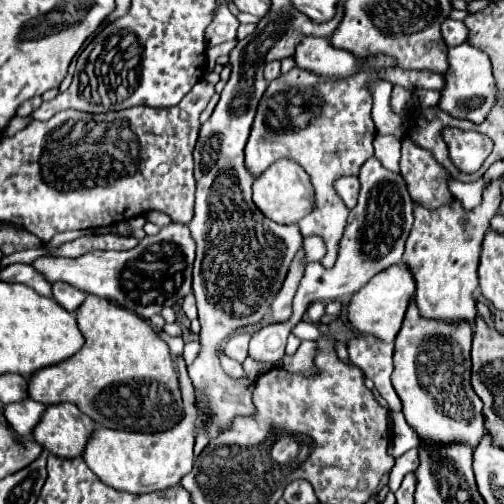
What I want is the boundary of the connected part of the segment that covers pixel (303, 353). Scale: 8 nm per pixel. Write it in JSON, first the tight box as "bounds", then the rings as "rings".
{"bounds":[276,340,317,377],"rings":[[[304,340],[294,356],[286,354],[276,366],[282,366],[286,372],[292,372],[292,374],[302,374],[306,377],[314,376],[317,373],[314,352],[316,352],[316,342]]]}

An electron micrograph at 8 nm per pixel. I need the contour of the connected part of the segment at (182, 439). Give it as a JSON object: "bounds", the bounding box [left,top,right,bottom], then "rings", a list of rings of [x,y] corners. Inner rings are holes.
{"bounds":[82,356,198,494],"rings":[[[183,356],[176,358],[179,373],[179,385],[181,387],[186,418],[176,424],[174,428],[166,432],[156,434],[140,434],[140,432],[126,432],[126,430],[110,430],[110,428],[96,428],[86,444],[86,450],[82,454],[88,468],[108,486],[132,492],[132,494],[144,494],[154,490],[164,490],[170,486],[180,484],[180,478],[192,470],[194,454],[192,446],[195,444],[198,408],[192,382],[188,376],[187,366]]]}

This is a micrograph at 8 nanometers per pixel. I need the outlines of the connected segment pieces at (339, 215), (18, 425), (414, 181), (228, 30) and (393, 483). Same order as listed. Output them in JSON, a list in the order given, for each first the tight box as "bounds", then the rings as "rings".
[{"bounds":[244,54,396,266],"rings":[[[372,54],[372,56],[360,60],[360,68],[356,74],[352,74],[348,78],[340,78],[340,80],[322,80],[320,76],[312,74],[310,70],[298,68],[298,66],[286,74],[280,74],[276,80],[270,82],[270,86],[266,88],[266,92],[258,104],[258,112],[256,112],[256,118],[252,124],[252,132],[250,132],[246,150],[244,150],[246,152],[246,164],[254,176],[264,172],[274,160],[284,158],[284,156],[296,160],[308,172],[310,182],[314,186],[314,194],[316,194],[314,196],[314,208],[308,216],[304,216],[298,222],[298,226],[300,226],[300,232],[304,236],[318,234],[326,240],[328,252],[322,258],[324,266],[332,266],[336,260],[336,244],[340,240],[340,234],[344,232],[344,224],[346,224],[346,216],[348,216],[348,208],[336,196],[332,184],[340,176],[358,176],[362,164],[374,156],[372,140],[376,136],[376,126],[374,126],[372,116],[370,116],[370,110],[372,110],[370,84],[380,80],[378,72],[382,68],[396,68],[396,60],[388,54]]]},{"bounds":[2,398,46,436],"rings":[[[22,398],[20,402],[4,404],[2,412],[4,412],[4,418],[8,420],[8,424],[12,426],[12,430],[16,430],[20,436],[30,436],[32,428],[40,420],[44,408],[46,406],[40,402],[34,402],[30,398]]]},{"bounds":[400,138,452,208],"rings":[[[408,138],[402,140],[400,170],[414,202],[428,208],[438,208],[452,200],[446,186],[448,174],[444,168],[432,158],[432,154],[428,154],[428,150],[412,144]]]},{"bounds":[206,4,240,48],"rings":[[[218,4],[214,20],[206,28],[206,44],[208,44],[208,48],[218,46],[218,44],[228,42],[228,40],[234,40],[238,26],[240,26],[240,22],[236,20],[236,16],[232,16],[228,6]]]},{"bounds":[388,448,418,492],"rings":[[[417,448],[404,452],[404,454],[396,460],[396,464],[394,464],[392,472],[390,472],[390,484],[388,484],[390,492],[396,492],[396,490],[400,488],[402,478],[404,478],[408,472],[414,472],[414,470],[416,470],[416,464],[418,464]]]}]

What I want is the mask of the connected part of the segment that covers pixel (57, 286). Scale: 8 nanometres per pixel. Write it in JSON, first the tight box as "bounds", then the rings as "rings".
{"bounds":[52,282,88,312],"rings":[[[52,282],[52,296],[54,300],[64,306],[68,312],[74,312],[78,308],[78,304],[88,296],[86,292],[76,292],[76,288],[72,288],[70,284],[64,282]]]}

